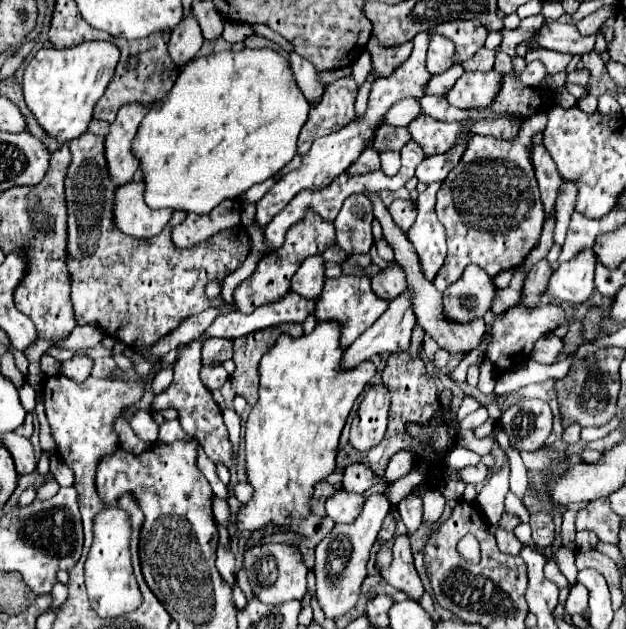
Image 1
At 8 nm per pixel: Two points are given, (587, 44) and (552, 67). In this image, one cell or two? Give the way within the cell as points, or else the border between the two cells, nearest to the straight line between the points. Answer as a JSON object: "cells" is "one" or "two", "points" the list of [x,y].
{"cells":"two","points":[[534,48],[541,47],[551,49],[552,51],[570,54],[573,56]]}

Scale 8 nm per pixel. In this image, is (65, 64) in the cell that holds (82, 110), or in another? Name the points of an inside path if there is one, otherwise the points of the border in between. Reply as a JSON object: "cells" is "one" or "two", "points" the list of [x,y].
{"cells":"one","points":[[78,86]]}

